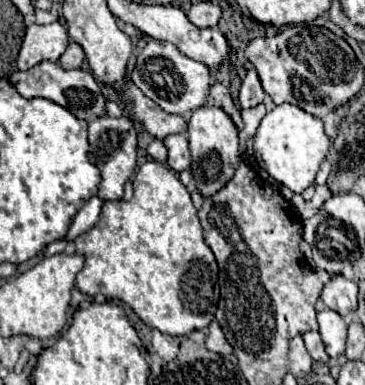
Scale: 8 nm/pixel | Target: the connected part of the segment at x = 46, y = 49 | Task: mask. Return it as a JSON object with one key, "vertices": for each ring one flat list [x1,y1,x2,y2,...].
{"vertices":[[55,21,49,25,29,25,17,57,17,67,25,71,43,59,59,61,67,45,67,29,61,23]]}

